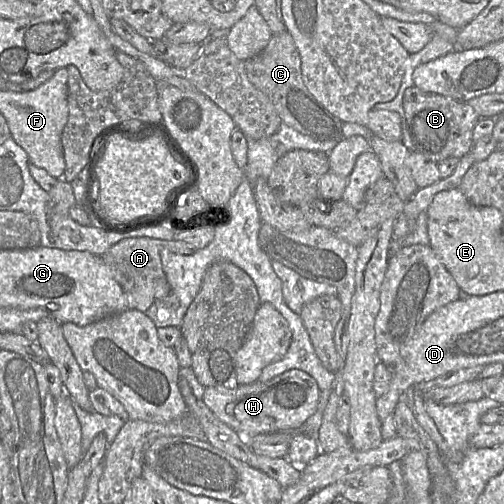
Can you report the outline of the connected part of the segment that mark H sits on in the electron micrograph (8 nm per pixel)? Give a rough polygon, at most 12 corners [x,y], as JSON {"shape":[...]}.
{"shape":[[292,369],[202,401],[247,441],[301,432],[317,382]]}

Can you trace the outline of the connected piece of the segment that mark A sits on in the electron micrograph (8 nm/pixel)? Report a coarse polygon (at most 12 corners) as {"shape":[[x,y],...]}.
{"shape":[[125,238],[104,260],[127,280],[127,309],[171,311],[160,253],[198,251],[181,240]]}

